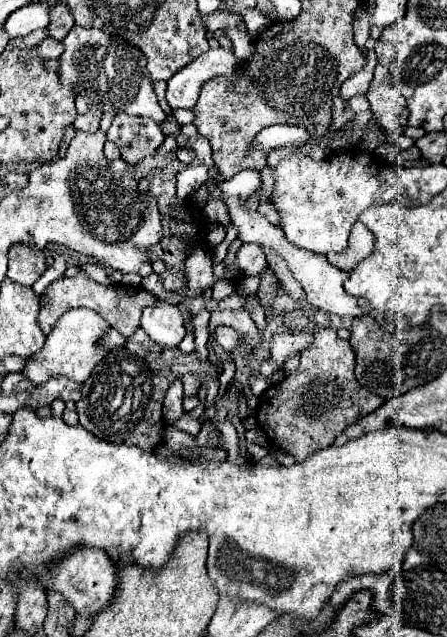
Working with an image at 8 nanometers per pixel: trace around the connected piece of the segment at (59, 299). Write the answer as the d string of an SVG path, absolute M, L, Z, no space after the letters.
M81 269L77 275L73 275L73 277L61 277L61 279L53 281L45 289L45 299L41 303L41 313L39 313L39 325L41 325L41 331L45 335L49 335L51 329L53 329L53 325L57 323L57 319L63 313L67 313L69 309L87 307L87 309L97 311L105 321L109 321L111 327L115 327L119 333L123 333L125 337L129 337L129 335L133 335L141 327L141 311L151 301L155 301L155 297L151 293L145 293L141 287L127 287L127 285L105 287L105 285L99 285L93 279L89 279L85 275L85 271Z

